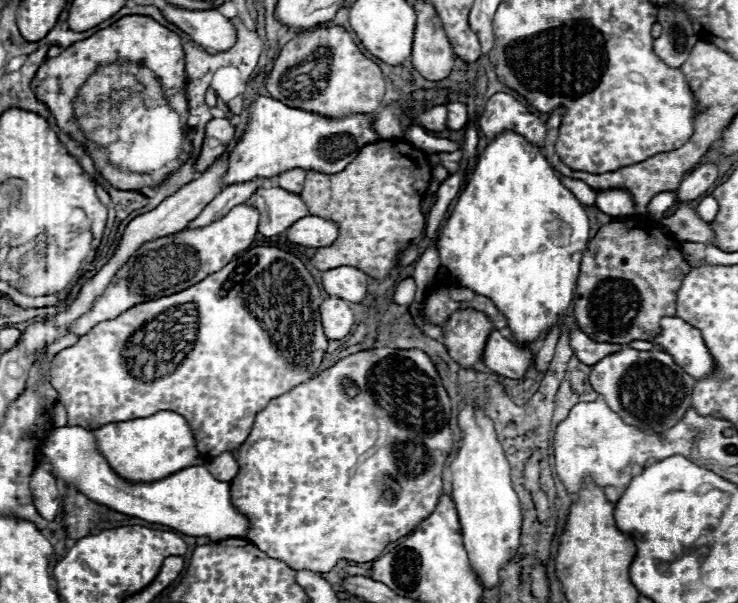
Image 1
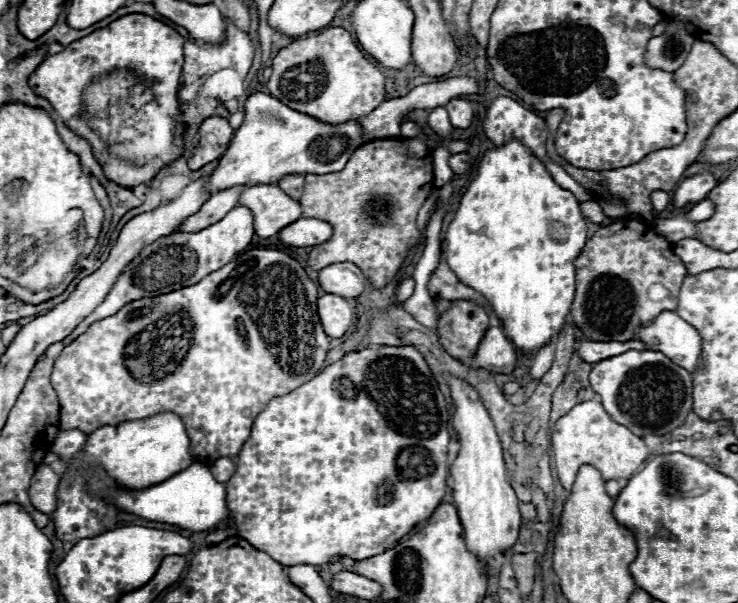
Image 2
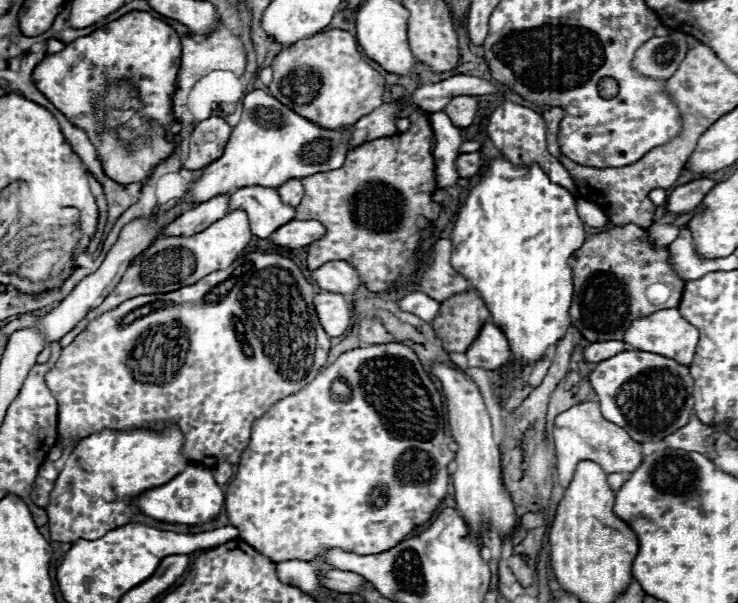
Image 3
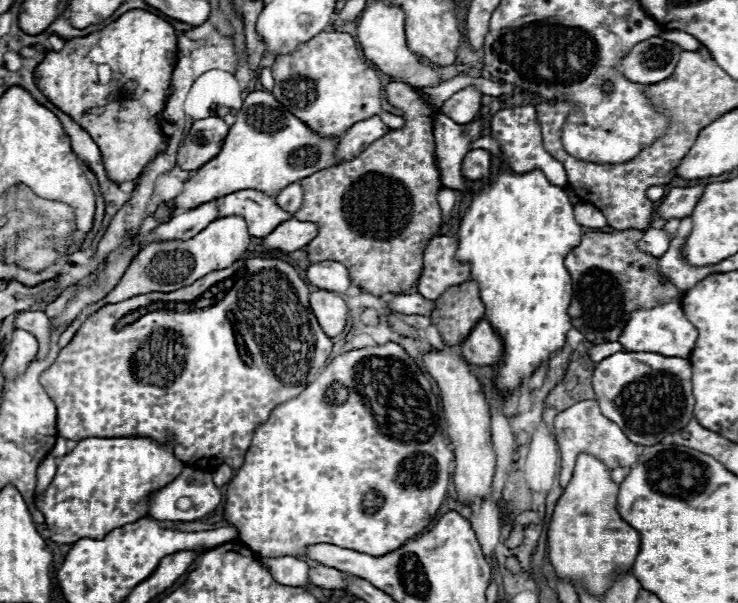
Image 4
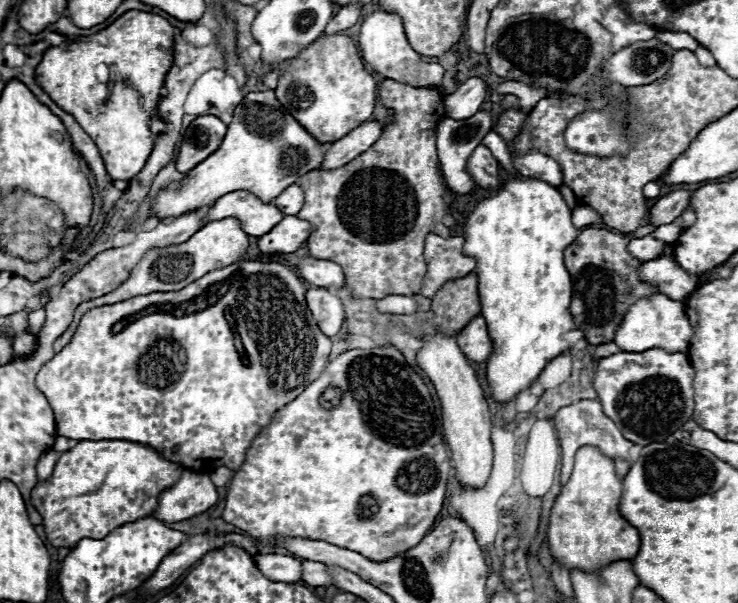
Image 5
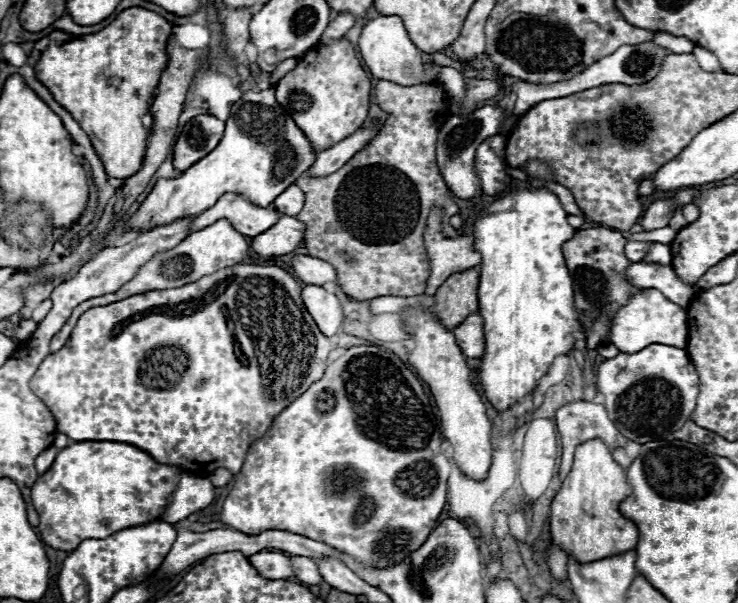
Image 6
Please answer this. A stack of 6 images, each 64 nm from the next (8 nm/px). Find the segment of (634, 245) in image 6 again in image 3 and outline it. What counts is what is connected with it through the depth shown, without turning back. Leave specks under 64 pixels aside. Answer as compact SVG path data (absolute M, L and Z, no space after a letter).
M652 224L648 228L648 240L652 240L654 248L668 248L676 236L678 226L672 224Z

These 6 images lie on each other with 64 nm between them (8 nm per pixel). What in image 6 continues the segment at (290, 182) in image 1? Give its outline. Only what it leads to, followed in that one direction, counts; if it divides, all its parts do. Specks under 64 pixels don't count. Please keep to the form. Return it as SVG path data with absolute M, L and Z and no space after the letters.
M292 184L288 186L276 200L274 200L274 208L286 216L296 216L300 212L300 208L304 206L304 192Z

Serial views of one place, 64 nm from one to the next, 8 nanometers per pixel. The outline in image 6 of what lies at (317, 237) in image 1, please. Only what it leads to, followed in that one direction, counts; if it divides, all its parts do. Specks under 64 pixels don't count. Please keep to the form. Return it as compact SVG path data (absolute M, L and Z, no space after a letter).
M282 216L278 222L252 238L252 248L260 256L282 256L300 246L304 238L304 224L294 216Z

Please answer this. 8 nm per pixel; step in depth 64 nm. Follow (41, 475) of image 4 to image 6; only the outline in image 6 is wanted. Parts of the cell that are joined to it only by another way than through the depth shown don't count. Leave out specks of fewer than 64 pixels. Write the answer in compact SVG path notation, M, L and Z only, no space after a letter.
M52 446L52 448L46 448L46 450L36 458L36 470L38 470L38 474L44 474L44 472L50 468L50 464L52 464L54 458L56 458L56 454L58 454L58 448Z

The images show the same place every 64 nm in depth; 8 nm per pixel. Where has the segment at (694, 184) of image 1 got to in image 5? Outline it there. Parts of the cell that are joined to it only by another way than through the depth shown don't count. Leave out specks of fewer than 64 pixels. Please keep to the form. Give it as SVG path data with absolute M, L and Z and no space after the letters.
M674 190L672 194L660 198L652 208L650 208L650 226L662 226L674 222L690 204L690 192L686 190Z

